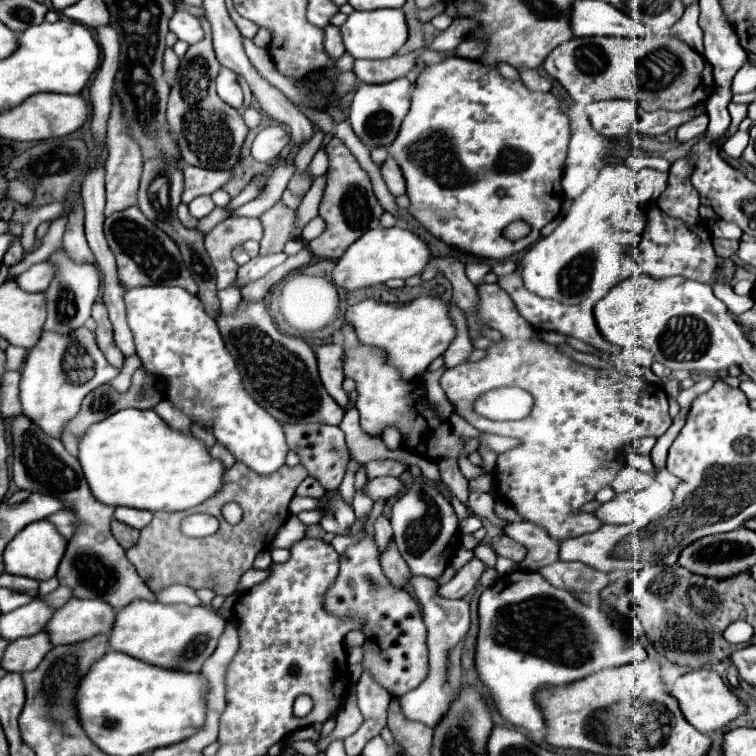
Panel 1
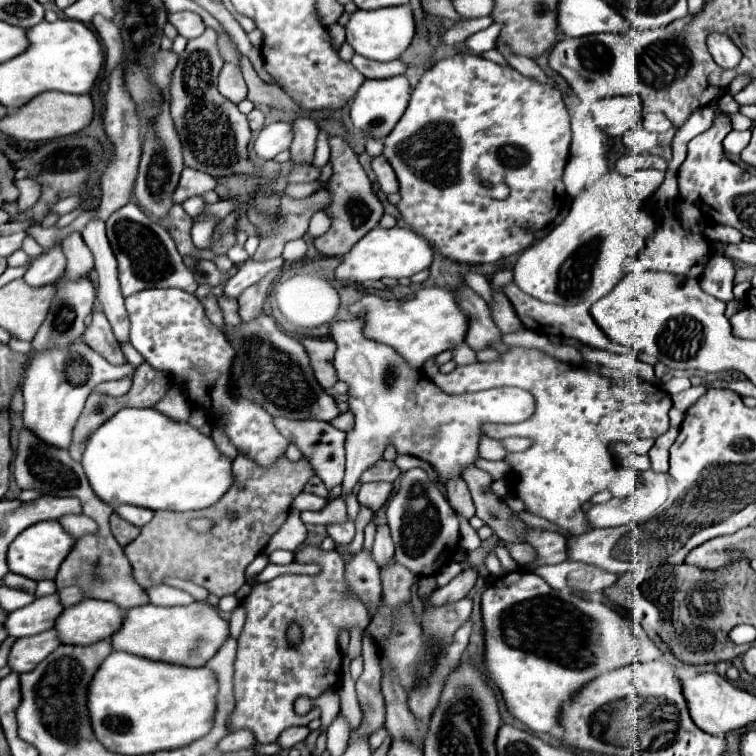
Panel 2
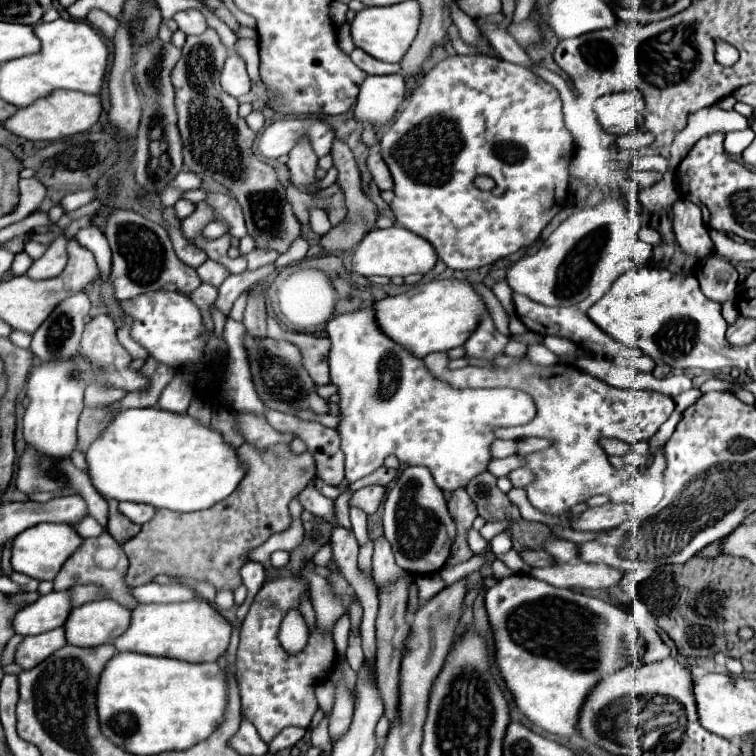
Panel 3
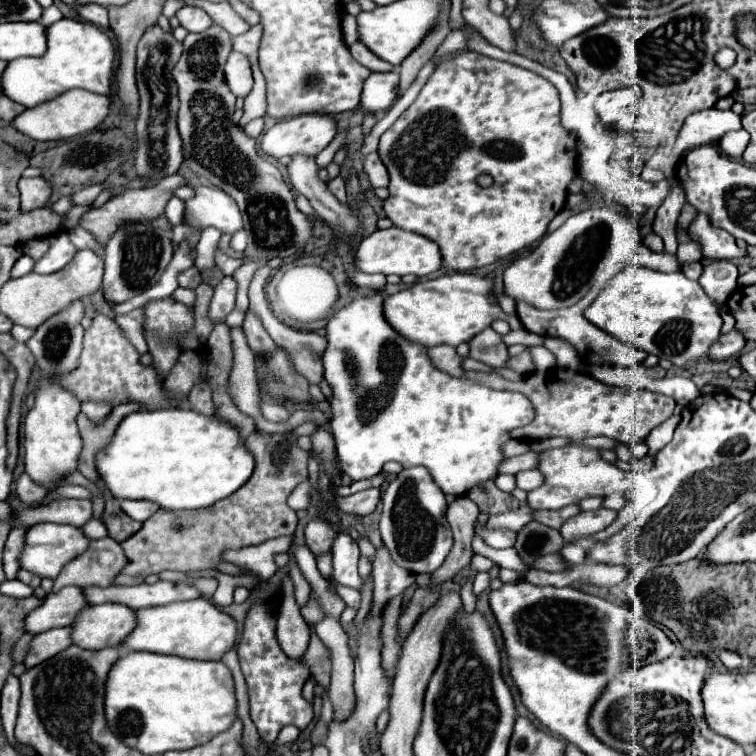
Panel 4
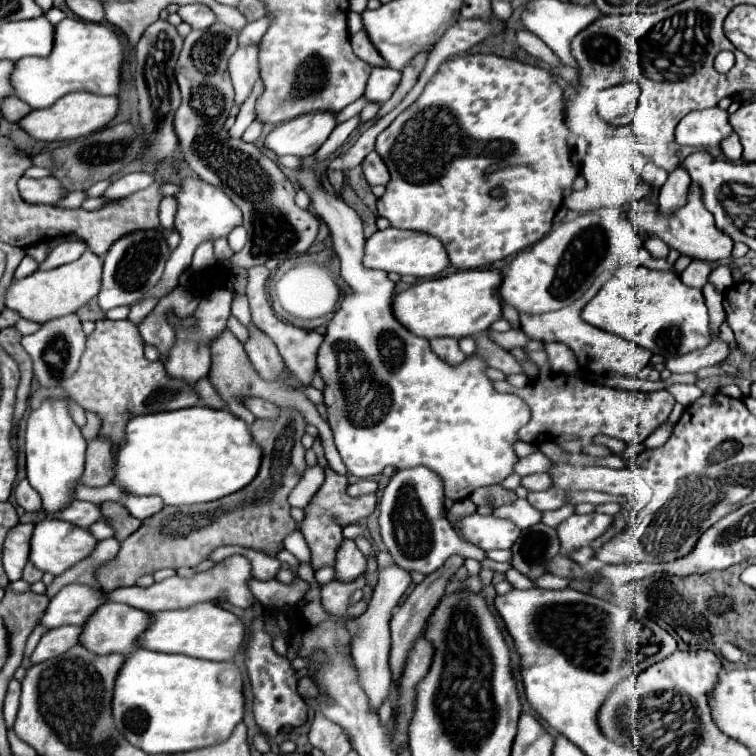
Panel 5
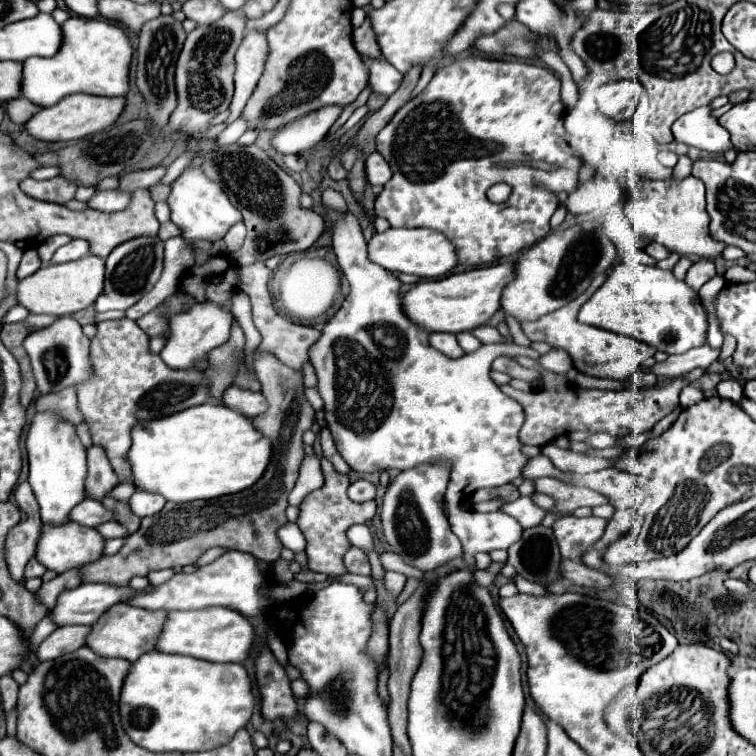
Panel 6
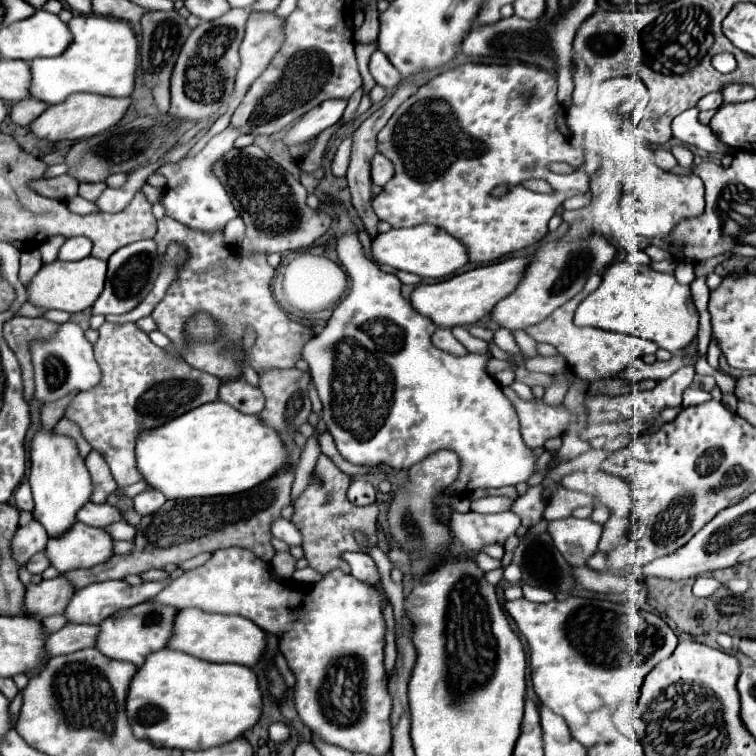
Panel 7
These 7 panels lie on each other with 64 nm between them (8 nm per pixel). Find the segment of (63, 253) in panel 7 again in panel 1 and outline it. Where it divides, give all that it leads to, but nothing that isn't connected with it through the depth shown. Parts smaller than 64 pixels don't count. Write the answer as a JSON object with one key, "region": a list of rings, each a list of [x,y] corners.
{"region":[[[48,260],[34,264],[22,276],[18,276],[16,282],[26,292],[44,292],[48,288],[48,284],[52,282],[52,264],[48,264]]]}

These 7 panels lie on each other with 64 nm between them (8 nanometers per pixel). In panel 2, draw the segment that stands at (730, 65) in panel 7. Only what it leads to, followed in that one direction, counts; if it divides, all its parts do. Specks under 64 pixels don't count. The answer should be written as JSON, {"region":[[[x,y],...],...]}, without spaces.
{"region":[[[714,32],[712,36],[708,36],[708,48],[714,62],[722,68],[736,68],[742,58],[740,48],[736,48],[736,44],[726,34]]]}

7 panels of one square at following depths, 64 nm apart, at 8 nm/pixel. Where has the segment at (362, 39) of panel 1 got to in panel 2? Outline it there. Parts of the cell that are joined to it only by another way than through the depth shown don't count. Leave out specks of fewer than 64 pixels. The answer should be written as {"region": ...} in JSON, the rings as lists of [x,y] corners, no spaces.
{"region":[[[410,4],[404,6],[388,6],[378,10],[356,10],[346,24],[346,40],[354,48],[354,52],[380,62],[398,60],[402,52],[410,46],[416,34],[416,22]]]}

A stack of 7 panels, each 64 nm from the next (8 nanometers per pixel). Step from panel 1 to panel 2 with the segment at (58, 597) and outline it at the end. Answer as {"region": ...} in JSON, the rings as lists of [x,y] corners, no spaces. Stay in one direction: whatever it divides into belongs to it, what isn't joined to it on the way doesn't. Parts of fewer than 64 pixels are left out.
{"region":[[[68,586],[68,588],[60,590],[58,594],[60,594],[60,600],[62,600],[62,604],[64,604],[66,608],[72,606],[72,604],[78,604],[80,600],[86,600],[84,592],[80,592],[80,588],[76,588],[76,586]]]}

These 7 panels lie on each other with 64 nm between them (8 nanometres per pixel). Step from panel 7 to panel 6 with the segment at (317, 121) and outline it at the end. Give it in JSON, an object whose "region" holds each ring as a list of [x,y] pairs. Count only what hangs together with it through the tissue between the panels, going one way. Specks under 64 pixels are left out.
{"region":[[[320,108],[308,116],[302,116],[288,126],[280,128],[272,138],[272,146],[282,154],[300,154],[304,150],[314,148],[324,140],[330,126],[340,116],[342,108]]]}

